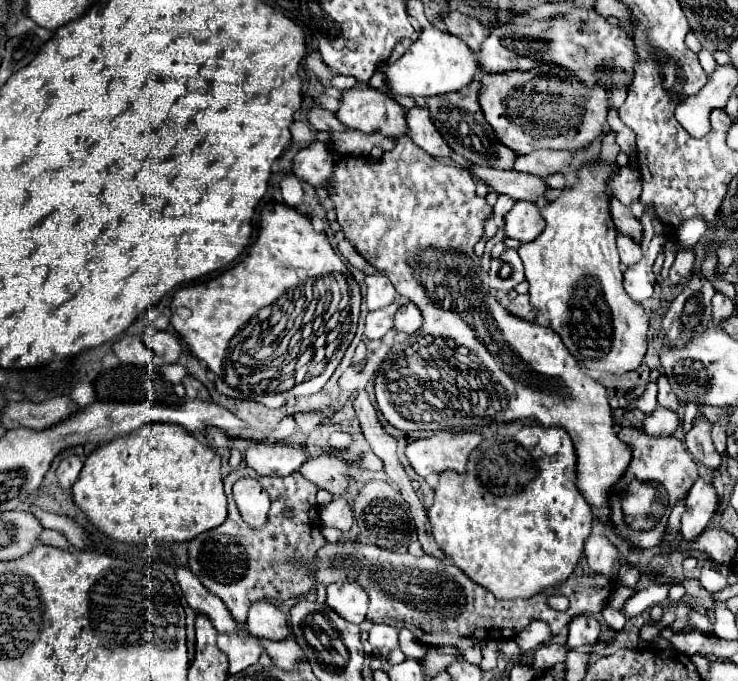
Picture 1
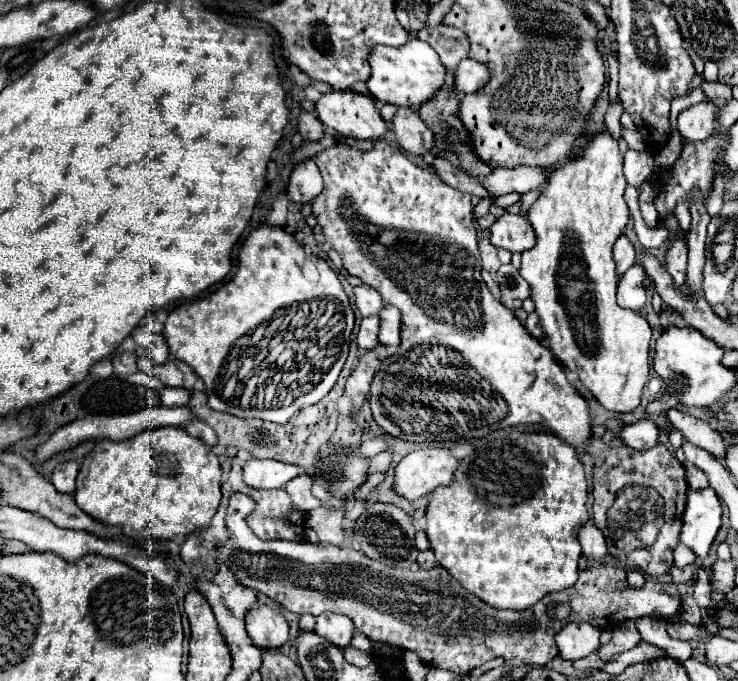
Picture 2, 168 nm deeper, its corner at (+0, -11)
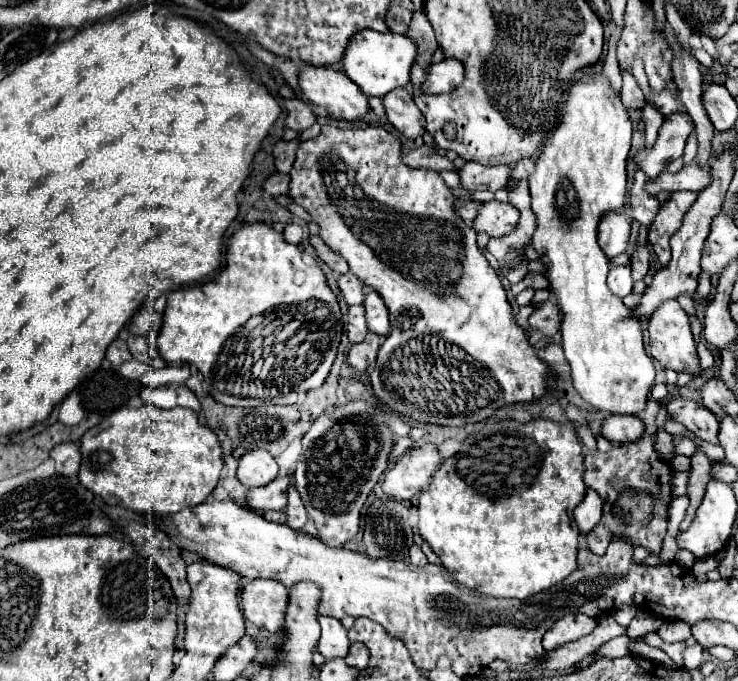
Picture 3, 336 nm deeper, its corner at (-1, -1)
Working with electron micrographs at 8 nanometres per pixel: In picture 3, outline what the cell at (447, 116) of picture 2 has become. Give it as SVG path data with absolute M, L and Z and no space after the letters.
M419 10L413 14L413 20L409 22L409 28L405 32L407 38L411 38L419 50L417 60L411 68L411 84L415 90L419 90L419 86L423 84L423 74L429 70L431 66L431 56L437 50L437 42L435 42L435 34L431 24L427 22L427 16Z

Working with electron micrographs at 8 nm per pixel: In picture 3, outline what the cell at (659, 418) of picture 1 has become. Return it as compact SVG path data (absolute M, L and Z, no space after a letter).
M605 416L603 424L601 424L601 436L607 438L609 442L619 442L619 444L625 444L625 442L635 442L643 436L645 432L645 426L643 422L635 416Z

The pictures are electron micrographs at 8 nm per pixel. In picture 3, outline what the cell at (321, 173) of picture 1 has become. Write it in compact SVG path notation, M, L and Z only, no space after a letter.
M271 174L265 182L263 182L263 186L261 186L267 194L271 194L271 196L279 196L279 194L287 194L287 190L289 190L289 176L287 174Z

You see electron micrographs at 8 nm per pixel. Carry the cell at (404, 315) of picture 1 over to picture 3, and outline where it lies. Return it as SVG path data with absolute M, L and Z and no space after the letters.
M363 286L365 292L365 318L367 318L367 328L375 334L389 334L389 314L387 308L383 306L383 300L379 300L379 294L375 294L369 286Z

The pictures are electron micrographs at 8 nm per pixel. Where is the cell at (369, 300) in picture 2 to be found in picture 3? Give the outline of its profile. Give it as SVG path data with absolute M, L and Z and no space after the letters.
M351 272L341 274L337 278L337 286L347 304L363 304L363 282L359 282L359 278L355 278Z

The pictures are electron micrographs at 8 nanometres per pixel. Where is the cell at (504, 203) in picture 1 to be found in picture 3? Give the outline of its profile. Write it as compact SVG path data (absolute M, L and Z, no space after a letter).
M479 202L461 204L461 206L455 208L455 214L457 214L459 218L463 218L463 220L473 220L473 216L475 216L475 212L477 212L477 206L479 206Z

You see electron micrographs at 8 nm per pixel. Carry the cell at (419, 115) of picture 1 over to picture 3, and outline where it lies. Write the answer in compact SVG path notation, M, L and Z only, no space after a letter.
M395 88L389 94L385 94L381 100L387 120L399 134L403 134L409 140L415 140L425 132L423 114L419 114L413 96L405 88Z

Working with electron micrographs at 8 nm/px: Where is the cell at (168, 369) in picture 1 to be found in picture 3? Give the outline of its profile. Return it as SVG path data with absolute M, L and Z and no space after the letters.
M131 360L131 362L119 366L119 374L121 374L123 378L127 378L127 380L139 380L139 378L143 378L149 370L151 370L151 368L149 368L147 364L137 362L137 360Z

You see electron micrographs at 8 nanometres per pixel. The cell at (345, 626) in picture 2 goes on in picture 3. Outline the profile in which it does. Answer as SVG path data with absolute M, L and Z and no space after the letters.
M321 616L319 624L321 624L321 638L317 650L325 656L325 660L345 658L349 652L349 640L343 624L329 616Z

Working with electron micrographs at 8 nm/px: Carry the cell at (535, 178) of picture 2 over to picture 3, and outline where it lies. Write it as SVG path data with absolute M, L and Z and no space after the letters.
M465 162L459 170L461 186L465 190L489 190L497 192L507 186L507 178L511 176L509 166L483 166L477 162Z

